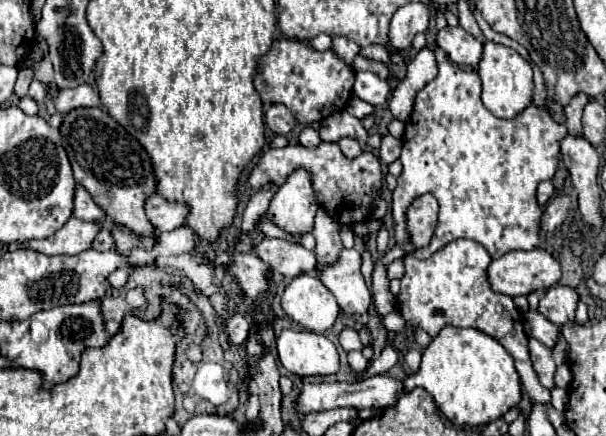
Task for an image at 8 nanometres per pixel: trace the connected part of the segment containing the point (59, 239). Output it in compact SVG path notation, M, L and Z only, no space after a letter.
M75 216L69 218L69 222L59 228L53 236L45 240L29 240L23 242L25 248L55 256L55 254L79 254L83 250L89 250L95 236L99 234L101 224L99 222L83 222Z

